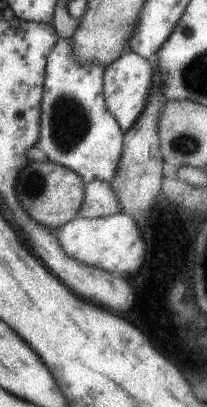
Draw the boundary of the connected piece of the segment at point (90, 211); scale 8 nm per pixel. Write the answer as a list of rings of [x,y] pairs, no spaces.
[[[94,180],[85,183],[84,203],[77,213],[77,218],[94,219],[106,217],[121,212],[121,204],[113,194],[111,184],[105,181]]]

